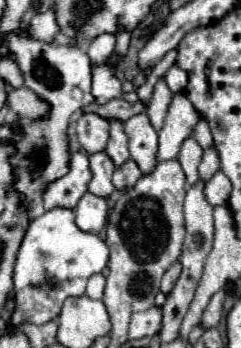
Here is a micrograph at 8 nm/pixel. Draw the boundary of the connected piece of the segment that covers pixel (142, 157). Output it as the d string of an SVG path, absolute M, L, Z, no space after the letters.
M136 114L124 122L128 142L130 142L130 156L140 166L144 174L148 174L157 164L158 136L152 124L148 122L146 114Z

